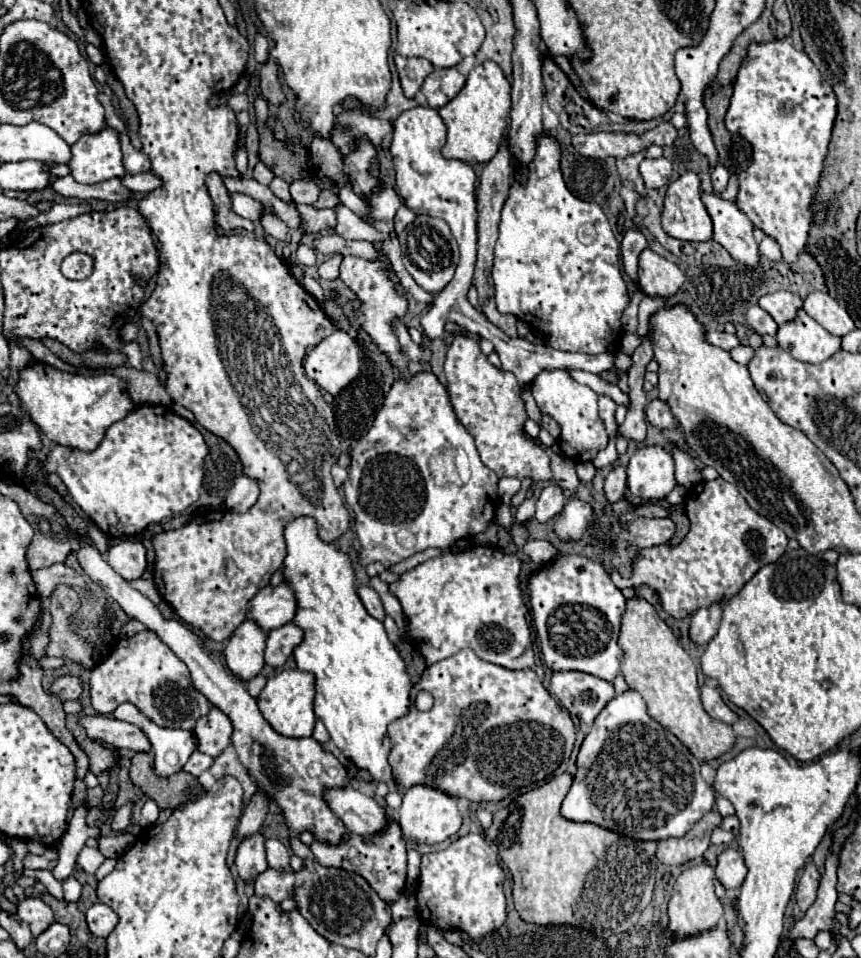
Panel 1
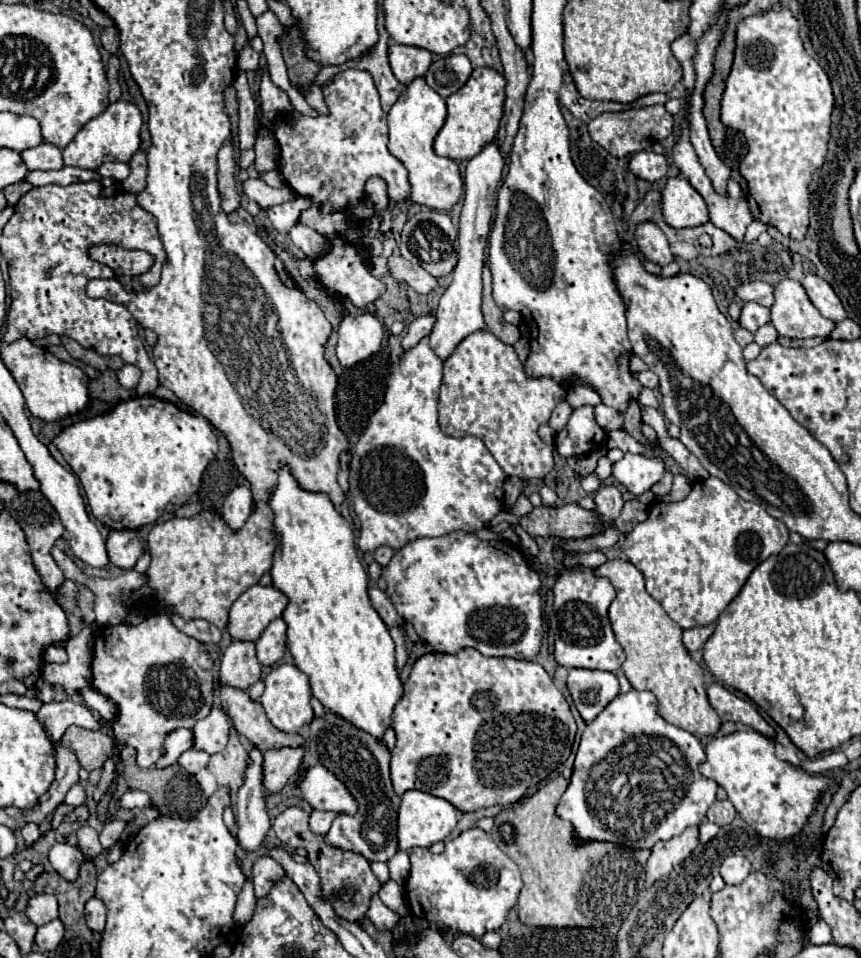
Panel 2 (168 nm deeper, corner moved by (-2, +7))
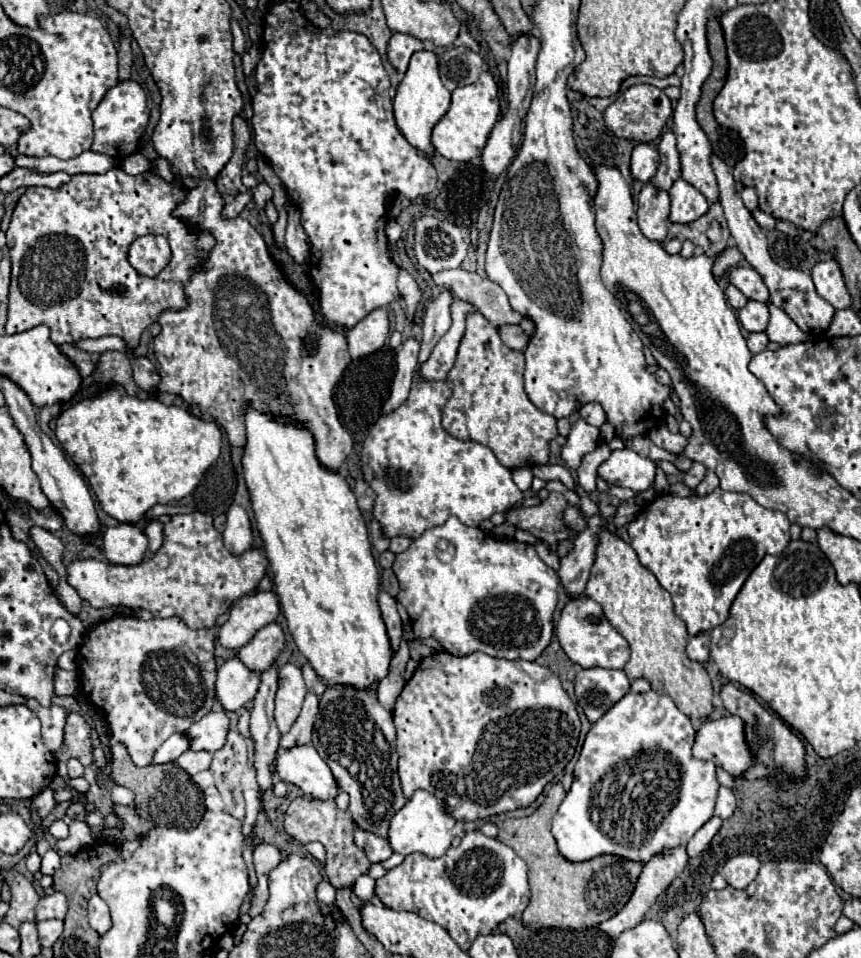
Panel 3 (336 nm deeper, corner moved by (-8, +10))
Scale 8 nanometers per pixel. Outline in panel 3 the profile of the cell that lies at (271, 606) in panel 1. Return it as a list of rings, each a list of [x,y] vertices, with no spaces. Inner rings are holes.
[[[259,590],[239,598],[229,612],[229,620],[219,628],[219,642],[225,648],[239,650],[251,642],[255,632],[279,616],[279,600],[275,592]]]

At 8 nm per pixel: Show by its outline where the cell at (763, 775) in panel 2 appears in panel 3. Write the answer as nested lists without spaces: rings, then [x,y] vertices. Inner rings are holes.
[[[739,716],[705,722],[697,730],[693,756],[699,760],[711,760],[733,778],[739,778],[757,764],[745,740],[745,722]]]

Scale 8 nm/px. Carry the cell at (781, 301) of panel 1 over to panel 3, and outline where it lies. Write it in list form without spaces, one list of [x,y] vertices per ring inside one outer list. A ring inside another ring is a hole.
[[[737,266],[729,274],[729,282],[739,288],[749,300],[757,302],[769,302],[769,290],[765,288],[765,282],[757,270],[751,266]]]

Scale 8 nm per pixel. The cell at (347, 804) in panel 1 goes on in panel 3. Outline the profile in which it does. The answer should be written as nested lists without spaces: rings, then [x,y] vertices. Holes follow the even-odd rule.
[[[297,746],[289,750],[277,750],[277,774],[295,784],[309,798],[333,800],[337,796],[337,782],[331,768],[323,762],[317,750],[307,746]]]

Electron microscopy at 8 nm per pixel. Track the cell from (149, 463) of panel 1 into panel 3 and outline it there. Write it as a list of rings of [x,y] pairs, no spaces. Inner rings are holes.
[[[109,388],[103,394],[91,400],[81,400],[61,412],[55,436],[87,478],[103,512],[129,524],[137,524],[155,504],[169,504],[171,500],[189,496],[221,452],[221,430],[213,420],[195,418],[187,410],[165,406],[157,398],[133,398],[123,388]]]

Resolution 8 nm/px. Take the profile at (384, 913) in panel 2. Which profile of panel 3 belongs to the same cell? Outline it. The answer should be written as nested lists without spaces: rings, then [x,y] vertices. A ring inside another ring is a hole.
[[[359,876],[353,892],[357,894],[359,900],[363,902],[371,902],[375,898],[375,880],[371,876]]]

